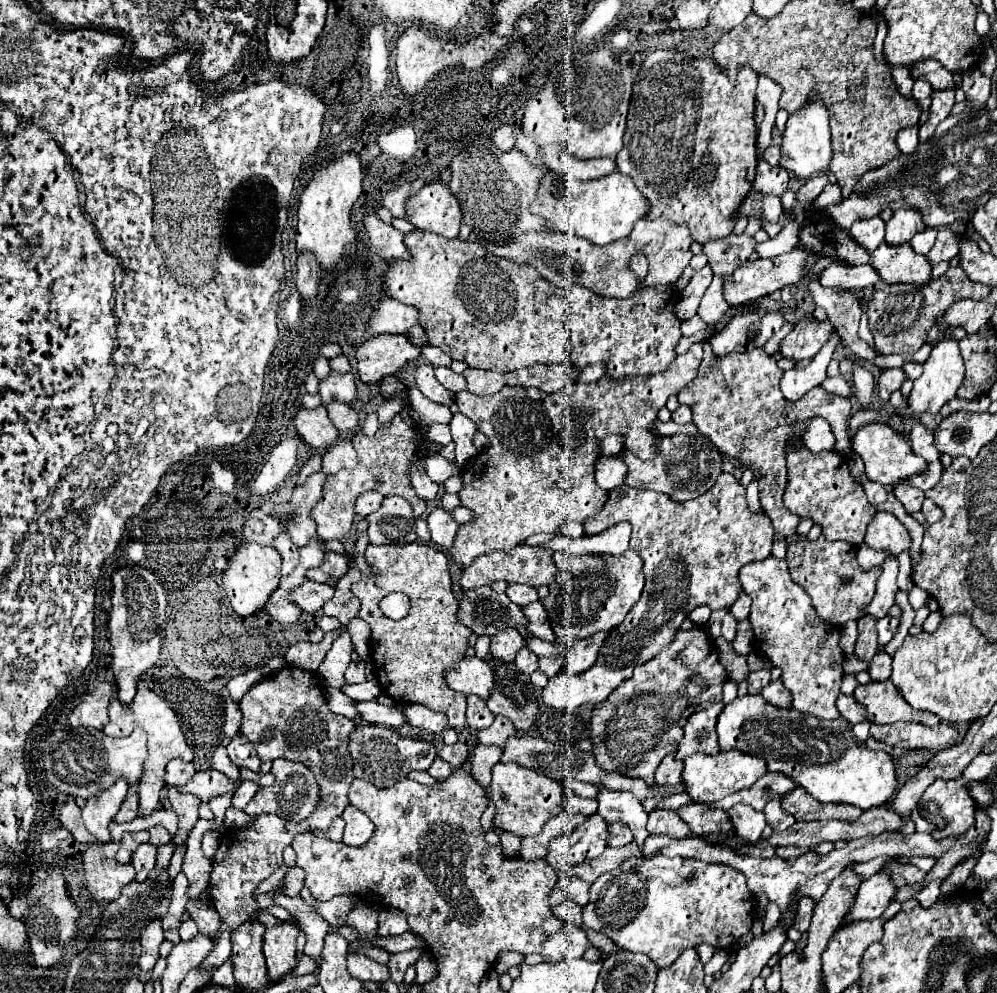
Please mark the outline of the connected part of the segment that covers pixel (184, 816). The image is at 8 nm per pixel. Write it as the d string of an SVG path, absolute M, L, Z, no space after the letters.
M169 787L169 803L173 807L173 811L177 813L179 817L179 829L177 833L173 835L173 845L179 847L183 843L187 843L187 837L189 837L189 831L195 827L195 823L199 821L199 805L201 801L191 795L191 793L181 793L177 791L175 787Z

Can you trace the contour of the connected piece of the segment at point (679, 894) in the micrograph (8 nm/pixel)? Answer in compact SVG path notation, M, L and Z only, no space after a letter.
M655 855L655 857L633 857L633 859L627 859L625 863L621 863L615 871L609 871L605 875L601 875L593 885L591 885L591 903L583 907L583 921L585 921L585 927L589 929L595 929L595 931L601 931L605 933L615 945L619 947L625 947L629 951L639 951L639 953L647 953L659 967L669 967L685 949L689 947L699 947L701 943L707 943L711 945L713 949L717 947L733 947L743 935L747 935L751 931L751 919L755 919L755 905L753 905L753 895L749 895L749 889L747 889L747 883L745 883L745 875L729 865L723 865L723 863L703 863L703 861L695 861L695 859L685 859L685 857L675 857L675 859L669 859L669 857L663 857L663 855Z

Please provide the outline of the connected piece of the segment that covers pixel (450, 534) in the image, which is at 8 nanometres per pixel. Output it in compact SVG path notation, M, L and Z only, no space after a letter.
M439 507L427 517L427 523L431 529L431 541L437 547L451 547L457 531L459 531L459 523L453 519L451 511Z

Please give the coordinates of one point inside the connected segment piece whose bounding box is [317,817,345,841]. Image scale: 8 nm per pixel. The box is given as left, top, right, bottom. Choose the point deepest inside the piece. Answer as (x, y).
(335, 832)

